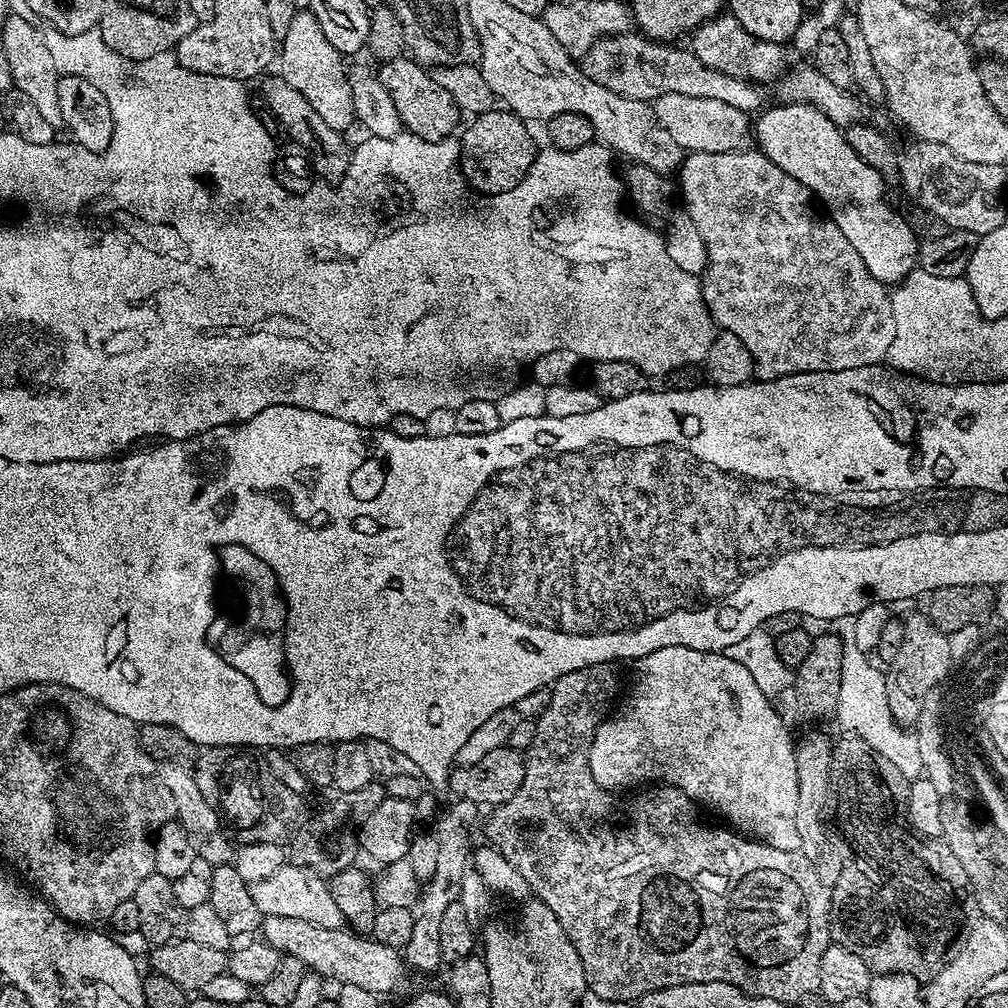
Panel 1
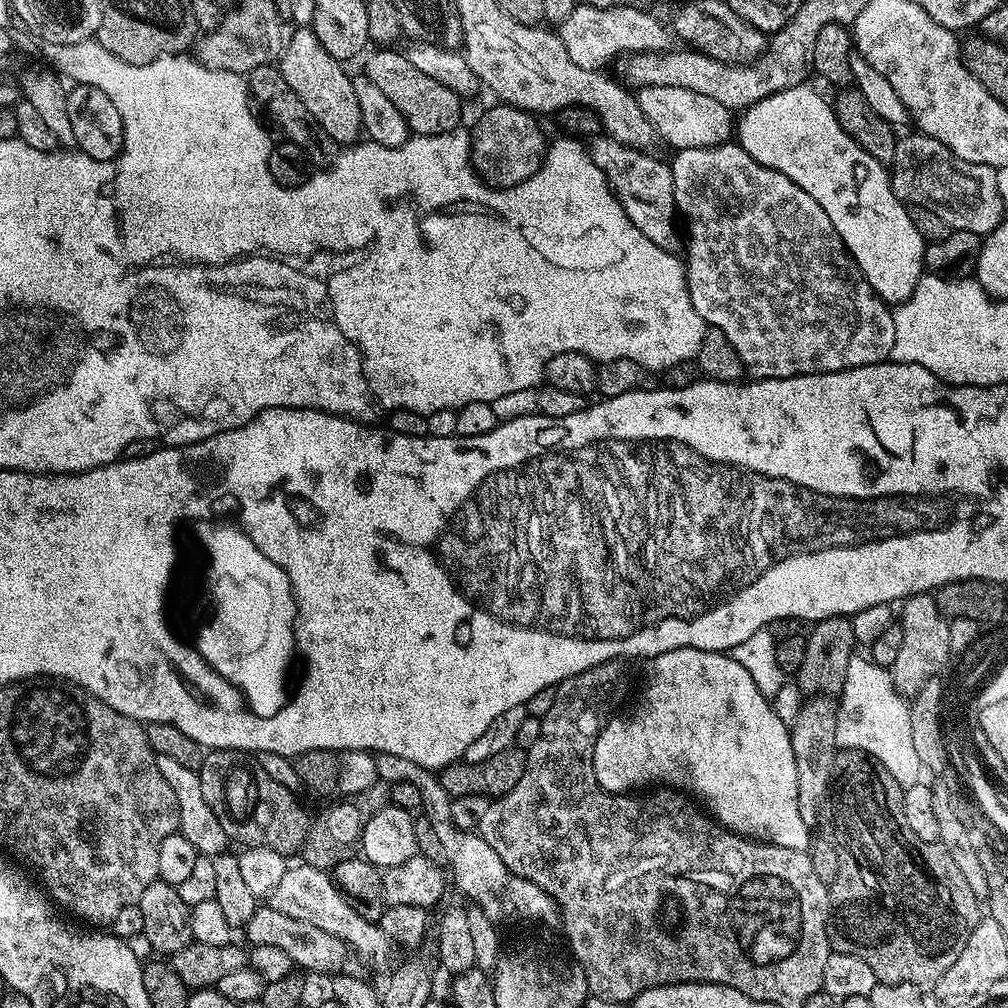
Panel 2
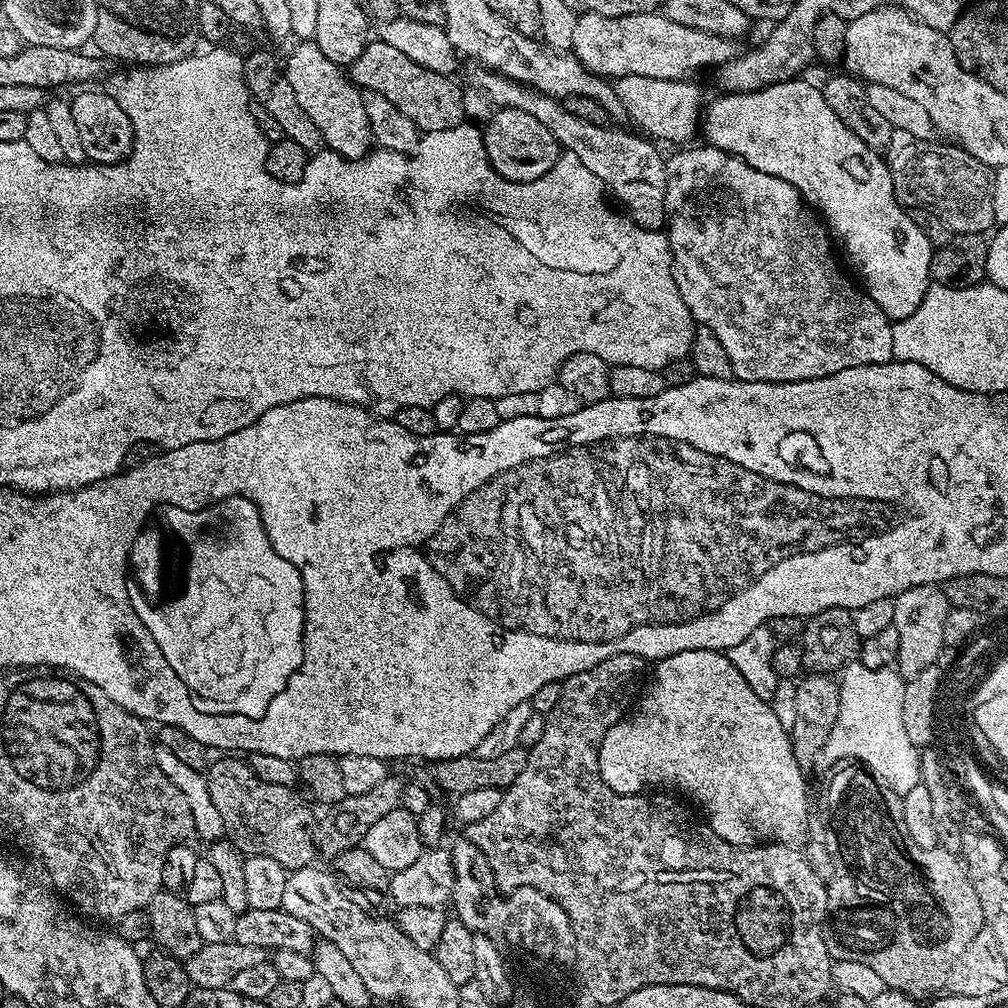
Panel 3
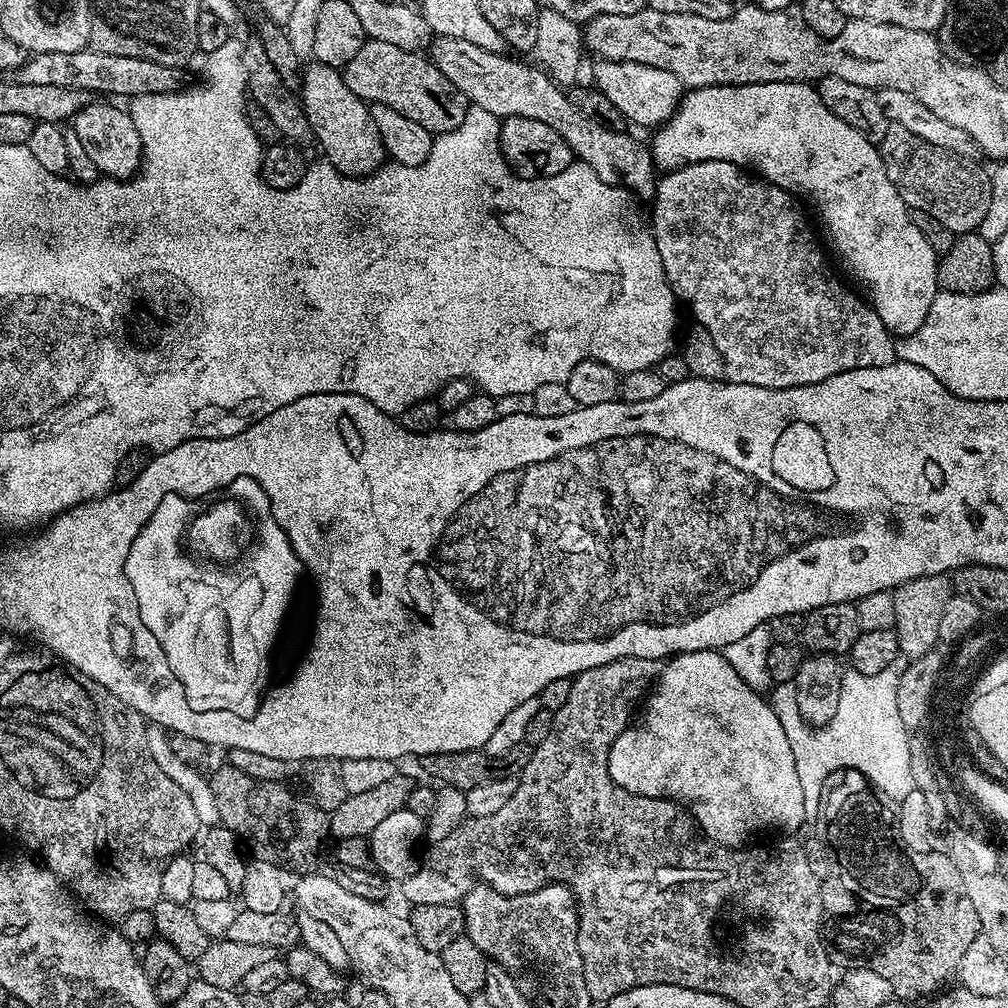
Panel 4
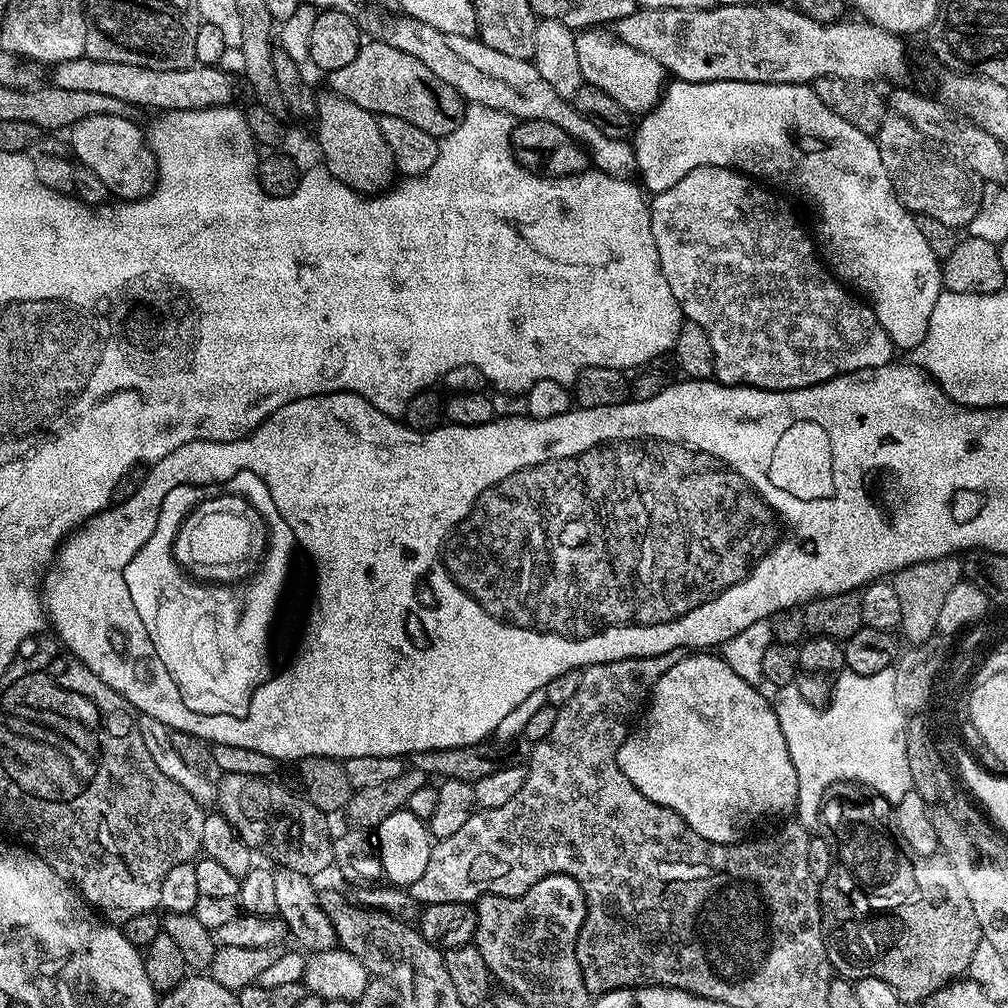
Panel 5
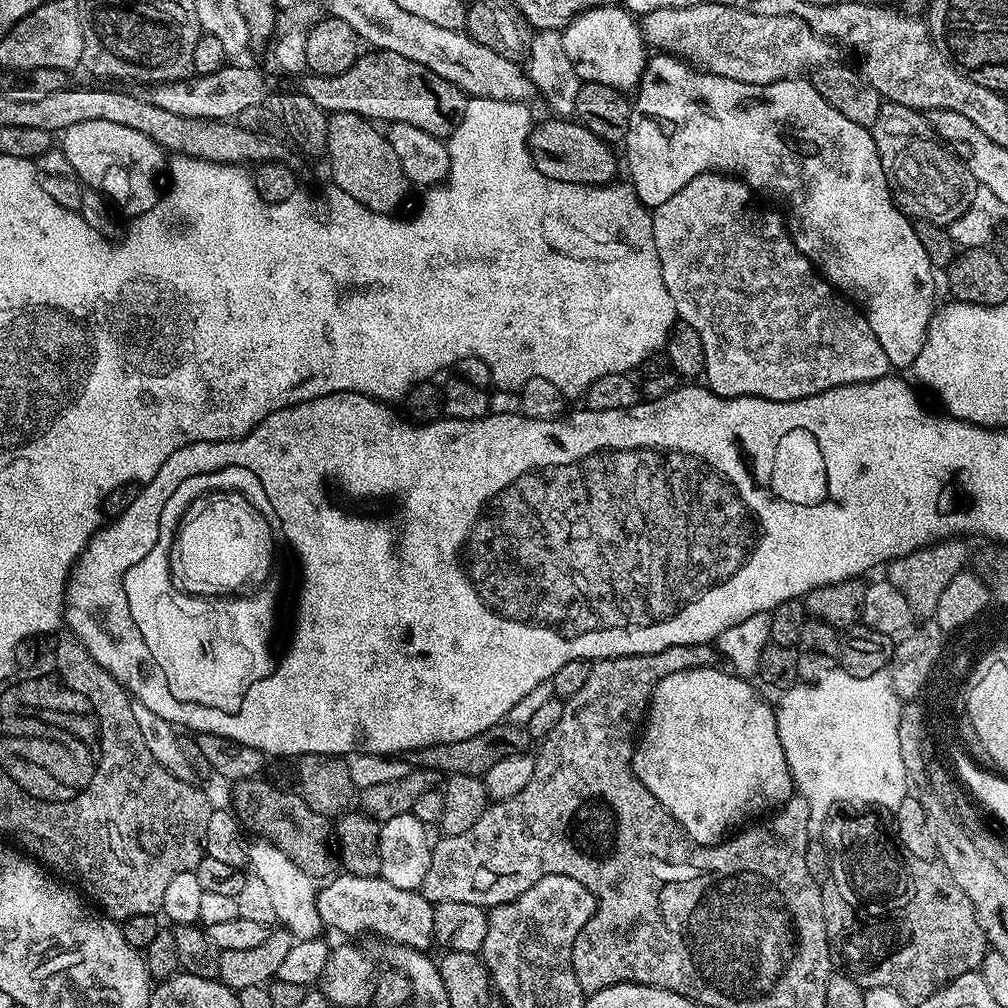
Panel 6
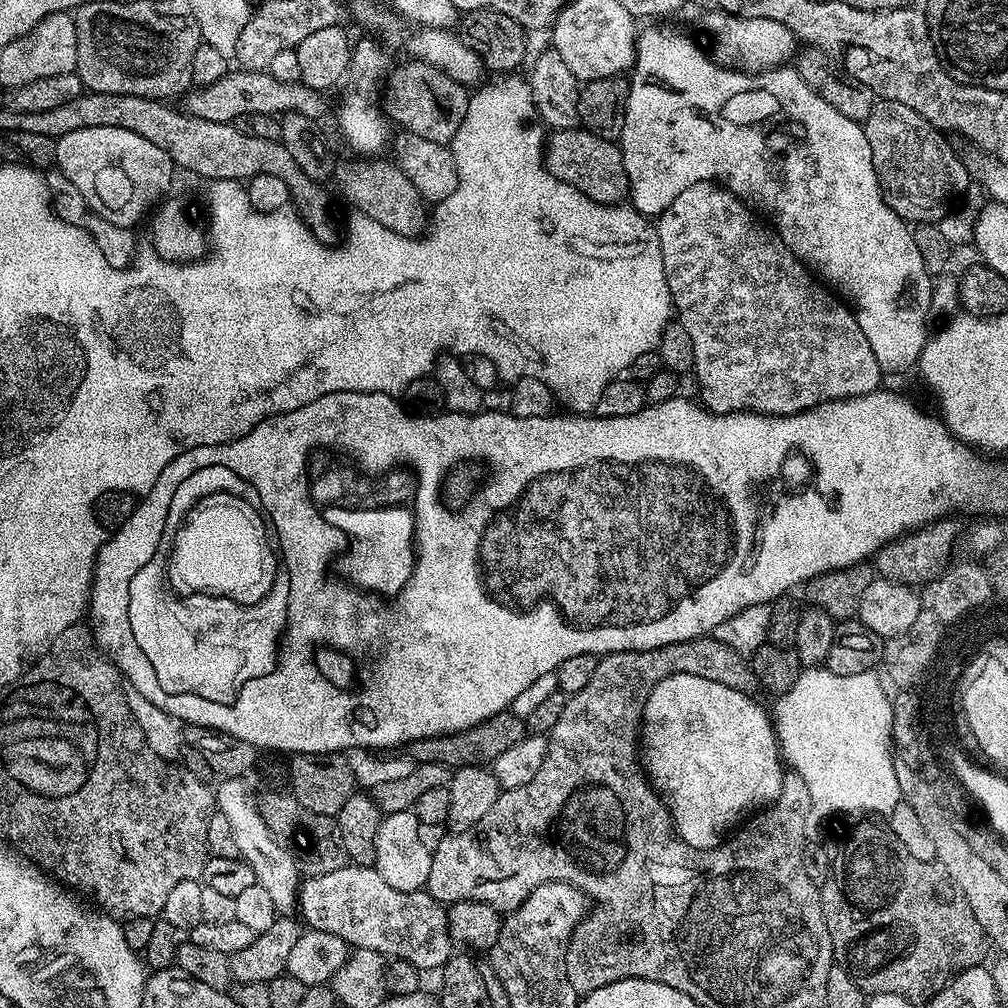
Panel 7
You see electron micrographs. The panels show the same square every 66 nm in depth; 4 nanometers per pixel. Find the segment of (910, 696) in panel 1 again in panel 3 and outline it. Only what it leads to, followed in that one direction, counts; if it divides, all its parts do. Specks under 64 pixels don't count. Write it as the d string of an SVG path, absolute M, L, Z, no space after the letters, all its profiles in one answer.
M923 584L910 586L910 590L902 590L894 598L894 630L898 630L898 658L895 667L901 676L911 678L926 666L937 663L940 652L945 651L942 633L946 627L946 614L950 605L943 587L939 584Z

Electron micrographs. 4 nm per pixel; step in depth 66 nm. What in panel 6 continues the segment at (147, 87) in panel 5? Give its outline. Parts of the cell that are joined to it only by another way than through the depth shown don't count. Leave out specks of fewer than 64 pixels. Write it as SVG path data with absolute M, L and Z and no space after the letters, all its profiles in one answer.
M240 62L229 63L222 70L205 76L191 75L187 80L175 80L169 84L154 84L147 89L146 98L158 106L158 110L170 110L182 118L195 120L219 120L232 122L242 110L267 101L268 80L256 68L243 68Z

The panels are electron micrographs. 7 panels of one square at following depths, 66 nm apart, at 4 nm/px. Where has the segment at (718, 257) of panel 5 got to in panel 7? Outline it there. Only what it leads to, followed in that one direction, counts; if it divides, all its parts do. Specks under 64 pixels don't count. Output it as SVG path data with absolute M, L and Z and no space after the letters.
M707 180L698 182L688 189L682 190L670 206L655 221L658 242L662 246L662 266L666 270L666 282L670 286L672 306L679 323L686 326L690 338L694 341L694 377L700 383L700 396L709 412L731 414L733 412L761 412L763 416L793 416L799 412L810 412L820 404L831 400L854 398L858 394L870 394L877 391L876 384L882 377L878 366L878 358L874 358L874 350L870 350L870 342L866 342L866 334L862 334L862 326L858 326L856 313L839 295L833 294L804 263L788 249L775 231L753 209L749 208L726 188Z

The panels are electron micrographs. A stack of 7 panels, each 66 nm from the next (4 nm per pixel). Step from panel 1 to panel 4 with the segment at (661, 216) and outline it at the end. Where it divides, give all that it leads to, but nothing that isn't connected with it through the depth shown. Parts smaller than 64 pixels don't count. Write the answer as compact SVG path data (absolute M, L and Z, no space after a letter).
M436 38L430 44L432 63L438 66L438 70L442 70L442 74L446 74L446 78L450 78L450 82L454 82L454 86L458 86L458 90L462 90L462 94L466 94L469 105L482 110L490 110L490 114L501 118L517 116L518 118L535 118L537 122L546 122L546 126L550 126L550 130L555 130L565 140L566 146L570 146L573 157L579 163L590 166L590 170L594 170L594 174L598 174L598 178L608 180L610 176L608 168L613 168L616 171L617 178L615 177L615 179L619 182L619 185L627 188L633 197L655 197L658 169L652 161L652 152L647 143L639 144L634 137L627 136L627 131L603 128L598 122L586 118L586 114L579 112L574 107L574 102L570 102L568 92L563 87L558 86L544 68L537 66L535 63L532 63L533 65L523 64L520 60L511 60L510 57L504 55L503 51L490 52L482 50L478 46L474 46L472 42L466 42L465 40Z

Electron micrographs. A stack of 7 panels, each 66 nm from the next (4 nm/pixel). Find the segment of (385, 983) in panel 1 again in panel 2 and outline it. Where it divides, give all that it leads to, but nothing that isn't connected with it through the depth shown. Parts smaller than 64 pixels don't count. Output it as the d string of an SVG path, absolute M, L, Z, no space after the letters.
M257 906L250 922L244 924L242 935L249 940L249 945L275 946L286 950L286 954L290 954L293 965L297 969L305 968L305 970L300 969L305 973L343 973L348 968L347 964L354 960L348 945L334 938L334 934L326 934L326 930L318 930L318 926L312 925L309 920L290 918L290 914L282 914L282 910L274 910L271 906Z

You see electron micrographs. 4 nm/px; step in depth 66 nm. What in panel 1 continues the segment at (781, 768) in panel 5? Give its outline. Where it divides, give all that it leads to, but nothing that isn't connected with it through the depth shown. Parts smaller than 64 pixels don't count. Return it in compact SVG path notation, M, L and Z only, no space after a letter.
M666 646L662 650L654 650L654 654L646 654L642 659L635 661L634 668L636 685L629 690L628 697L620 704L620 709L618 704L615 711L604 717L594 734L594 742L590 746L590 774L594 774L594 782L609 790L624 790L620 788L648 784L651 780L665 780L665 785L682 790L691 800L696 801L697 805L717 812L721 816L719 819L727 822L735 831L759 840L761 844L774 846L778 850L801 851L802 835L796 825L796 816L802 812L802 800L798 796L799 780L795 770L794 737L788 733L788 728L784 725L783 718L776 713L770 697L758 690L753 675L741 663L724 656L722 652L690 650L686 646Z

